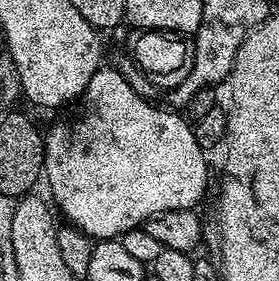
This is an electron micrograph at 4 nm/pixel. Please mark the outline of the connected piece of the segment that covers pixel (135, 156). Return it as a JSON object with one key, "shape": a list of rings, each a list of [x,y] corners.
{"shape":[[[103,66],[91,78],[84,96],[80,97],[81,113],[74,120],[61,120],[50,132],[44,133],[45,137],[45,167],[44,175],[49,176],[49,192],[52,203],[66,216],[68,223],[74,228],[83,230],[83,234],[92,236],[94,241],[115,240],[121,237],[124,232],[130,232],[132,228],[140,228],[152,218],[171,210],[196,209],[197,203],[205,196],[205,187],[209,184],[209,164],[205,161],[206,149],[201,147],[196,140],[194,125],[184,115],[176,116],[168,107],[156,108],[152,99],[141,96],[129,85],[127,78],[116,67]]]}

